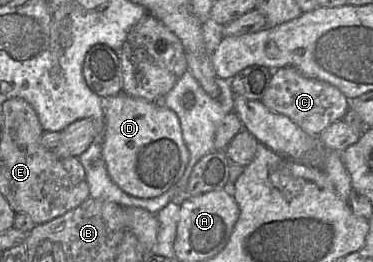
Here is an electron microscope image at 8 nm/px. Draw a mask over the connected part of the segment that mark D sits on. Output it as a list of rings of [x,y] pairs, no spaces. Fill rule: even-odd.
[[[123,93],[102,99],[102,106],[102,156],[111,180],[123,192],[139,199],[152,199],[172,188],[183,175],[189,160],[177,115],[161,103]]]

